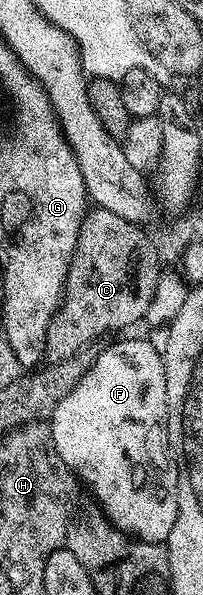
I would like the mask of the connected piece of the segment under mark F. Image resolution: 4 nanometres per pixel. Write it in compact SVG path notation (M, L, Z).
M120 340L117 344L103 345L96 361L86 370L82 382L78 382L78 386L74 386L74 390L70 390L70 394L66 394L66 398L62 398L62 402L58 402L52 411L50 426L72 428L68 444L60 444L56 453L87 485L115 528L147 544L167 541L178 518L178 478L174 457L168 446L164 357L157 345L155 348L148 340Z

